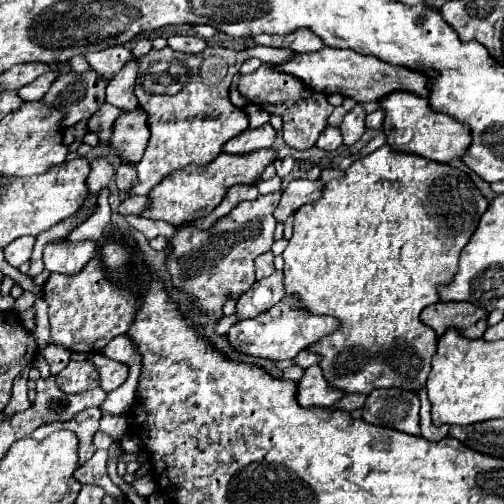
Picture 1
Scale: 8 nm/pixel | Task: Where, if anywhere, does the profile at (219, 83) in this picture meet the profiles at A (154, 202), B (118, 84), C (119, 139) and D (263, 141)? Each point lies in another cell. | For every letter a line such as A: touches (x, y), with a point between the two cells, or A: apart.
A: touches (183, 167)
B: touches (134, 84)
C: touches (149, 133)
D: touches (232, 138)

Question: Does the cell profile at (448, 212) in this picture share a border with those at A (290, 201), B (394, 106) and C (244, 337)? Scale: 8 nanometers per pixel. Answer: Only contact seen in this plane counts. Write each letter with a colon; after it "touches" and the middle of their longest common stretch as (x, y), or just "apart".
A: touches (312, 202)
B: touches (415, 154)
C: touches (314, 314)

